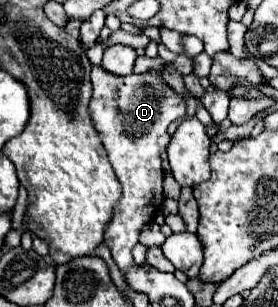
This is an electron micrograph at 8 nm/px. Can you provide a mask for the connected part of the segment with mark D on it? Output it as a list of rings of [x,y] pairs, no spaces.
[[[99,65],[91,71],[93,97],[89,103],[89,115],[99,133],[103,147],[107,151],[109,163],[121,183],[121,199],[113,207],[113,217],[105,229],[105,243],[121,271],[133,263],[131,249],[139,243],[141,227],[151,223],[163,203],[163,169],[159,153],[167,149],[169,135],[167,127],[179,117],[185,117],[185,99],[175,93],[159,71],[149,71],[145,75],[107,75]]]

